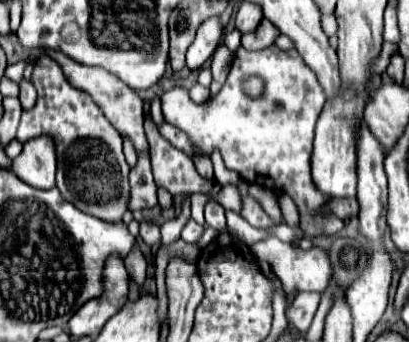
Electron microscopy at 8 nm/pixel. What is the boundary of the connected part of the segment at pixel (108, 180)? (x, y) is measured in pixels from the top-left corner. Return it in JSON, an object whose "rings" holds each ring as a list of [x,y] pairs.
{"rings":[[[40,57],[35,62],[31,81],[38,89],[38,101],[32,109],[22,113],[16,139],[24,143],[42,133],[52,135],[56,139],[60,167],[56,187],[60,189],[62,197],[88,215],[104,221],[122,221],[122,213],[126,211],[128,203],[130,167],[122,153],[120,133],[116,133],[104,111],[88,93],[68,83],[62,67],[54,59]]]}

